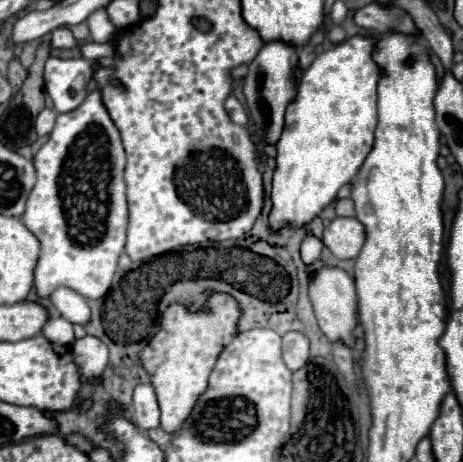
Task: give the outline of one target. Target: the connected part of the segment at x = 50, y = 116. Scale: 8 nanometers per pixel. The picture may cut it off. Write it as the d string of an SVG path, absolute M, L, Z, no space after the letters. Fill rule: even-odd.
M43 109L43 111L37 115L37 119L35 119L35 131L37 131L39 137L51 133L53 123L55 123L55 117L57 117L57 113L51 111L51 109Z

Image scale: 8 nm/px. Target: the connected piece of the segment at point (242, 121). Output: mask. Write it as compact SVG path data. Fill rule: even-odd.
M229 95L229 97L227 97L225 109L227 109L227 113L229 113L229 117L231 117L233 123L237 123L237 125L247 125L247 121L249 121L247 111L245 111L245 107L237 101L235 95Z

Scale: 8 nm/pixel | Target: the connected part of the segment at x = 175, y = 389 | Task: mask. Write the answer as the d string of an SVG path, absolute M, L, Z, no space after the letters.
M209 293L207 301L199 311L191 311L183 303L169 305L161 315L159 333L143 347L141 365L151 377L161 407L161 427L167 433L181 429L181 423L189 417L193 403L207 389L207 379L215 367L217 357L239 333L237 325L241 319L241 307L229 293Z

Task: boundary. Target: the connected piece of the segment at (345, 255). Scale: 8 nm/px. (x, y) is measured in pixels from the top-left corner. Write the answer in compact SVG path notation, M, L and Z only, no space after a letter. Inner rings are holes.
M335 217L323 233L323 245L339 259L353 259L365 243L365 227L355 217Z

